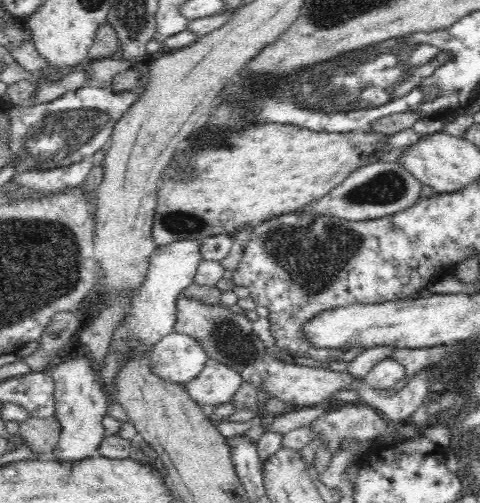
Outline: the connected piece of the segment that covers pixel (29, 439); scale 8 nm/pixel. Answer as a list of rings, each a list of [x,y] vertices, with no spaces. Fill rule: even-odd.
[[[29,416],[26,421],[19,424],[19,435],[33,453],[41,458],[45,453],[53,453],[60,434],[61,423],[55,416],[44,419]]]

